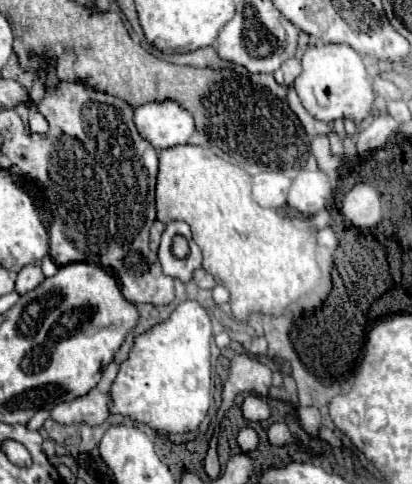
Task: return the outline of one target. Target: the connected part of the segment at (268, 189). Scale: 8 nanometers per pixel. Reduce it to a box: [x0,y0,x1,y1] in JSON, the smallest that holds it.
[253,170,291,208]

